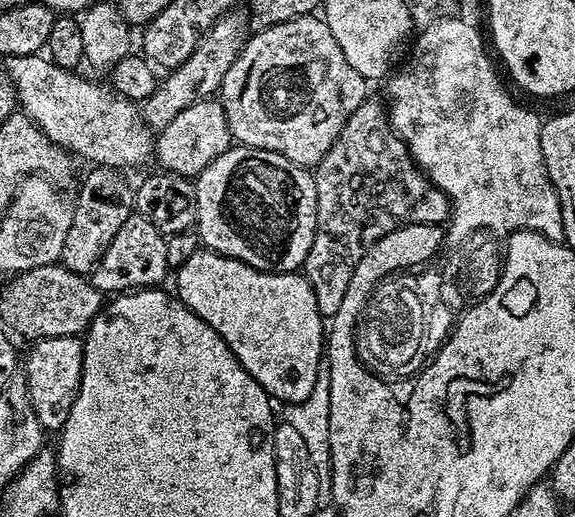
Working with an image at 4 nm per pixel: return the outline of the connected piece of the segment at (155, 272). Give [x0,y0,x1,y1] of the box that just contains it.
[89,214,169,294]

